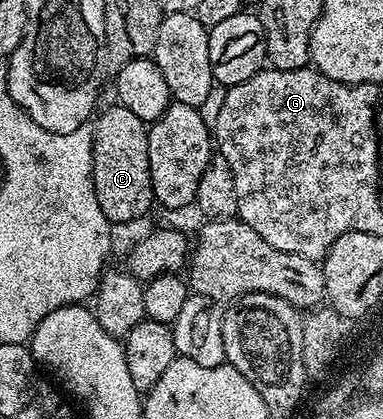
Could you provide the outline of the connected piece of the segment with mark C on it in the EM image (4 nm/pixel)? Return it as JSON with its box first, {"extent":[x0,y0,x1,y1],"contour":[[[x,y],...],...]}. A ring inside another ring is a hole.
{"extent":[91,104,155,224],"contour":[[[112,104],[108,110],[101,110],[99,119],[98,114],[94,119],[91,136],[91,179],[97,204],[112,224],[135,222],[145,217],[155,202],[149,168],[149,126],[124,106]]]}

